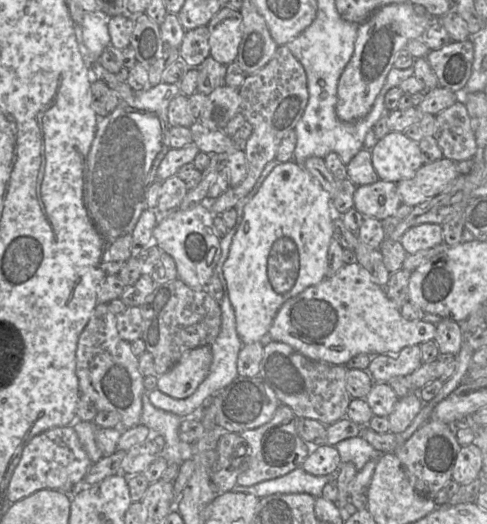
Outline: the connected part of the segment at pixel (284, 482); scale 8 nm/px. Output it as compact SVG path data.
M298 467L282 477L263 481L253 486L244 487L236 484L231 492L252 494L259 499L269 495L290 493L307 493L320 497L323 487L333 480L337 480L337 473L312 475Z

